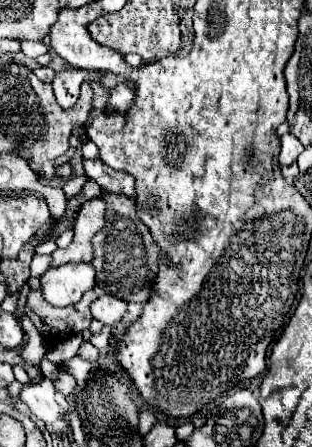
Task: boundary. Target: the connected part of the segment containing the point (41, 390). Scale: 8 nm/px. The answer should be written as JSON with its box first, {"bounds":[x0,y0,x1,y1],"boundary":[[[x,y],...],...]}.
{"bounds":[19,379,63,425],"boundary":[[[43,379],[41,383],[23,387],[19,397],[29,405],[31,413],[47,425],[57,423],[59,417],[63,415],[61,407],[55,401],[55,387],[53,387],[51,379]]]}

